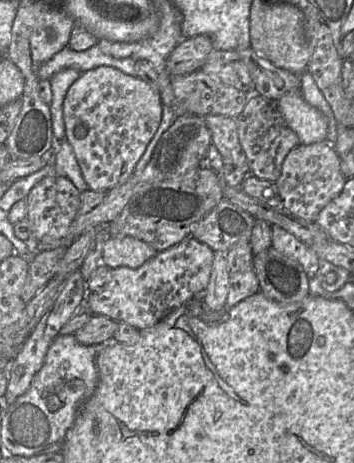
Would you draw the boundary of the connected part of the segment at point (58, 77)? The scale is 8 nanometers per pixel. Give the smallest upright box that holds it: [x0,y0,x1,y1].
[50,68,82,142]

